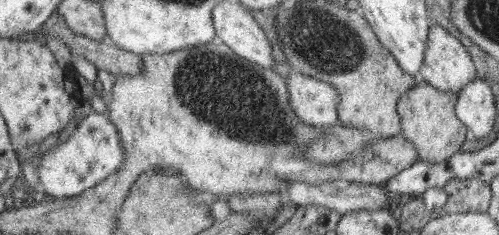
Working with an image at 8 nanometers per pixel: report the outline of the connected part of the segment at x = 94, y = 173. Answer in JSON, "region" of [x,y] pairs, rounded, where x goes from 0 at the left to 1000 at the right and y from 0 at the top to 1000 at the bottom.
{"region":[[[184,464],[182,481],[162,511],[136,600],[84,651],[74,706],[76,779],[84,817],[114,851],[142,847],[196,791],[246,706],[253,685],[248,617],[220,498],[218,468],[204,489]]]}

